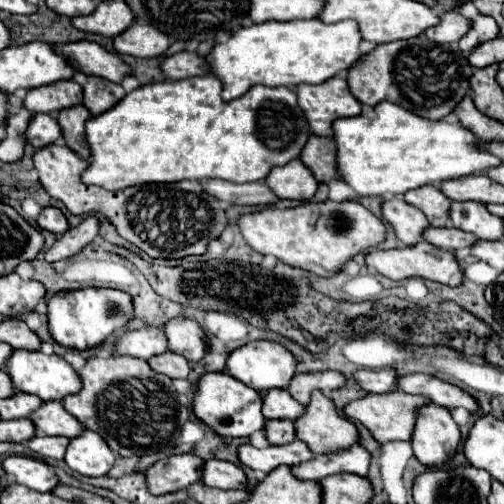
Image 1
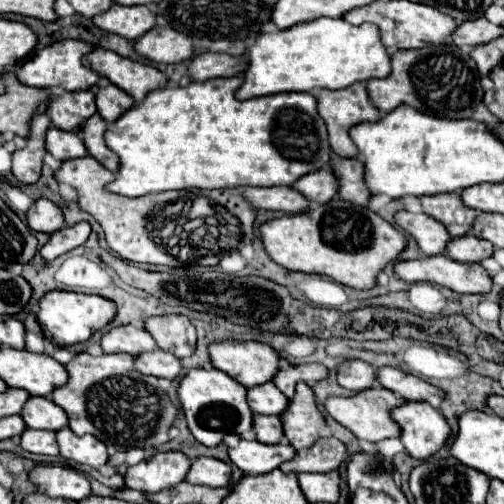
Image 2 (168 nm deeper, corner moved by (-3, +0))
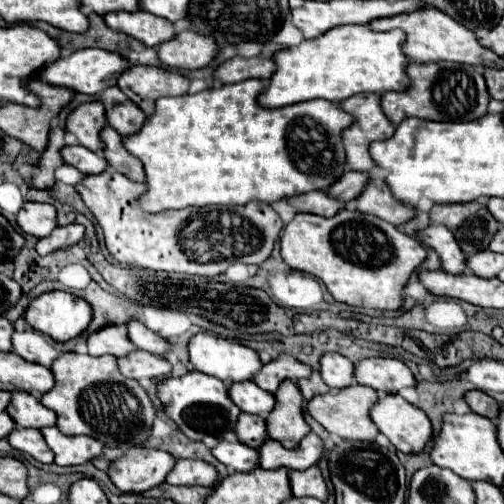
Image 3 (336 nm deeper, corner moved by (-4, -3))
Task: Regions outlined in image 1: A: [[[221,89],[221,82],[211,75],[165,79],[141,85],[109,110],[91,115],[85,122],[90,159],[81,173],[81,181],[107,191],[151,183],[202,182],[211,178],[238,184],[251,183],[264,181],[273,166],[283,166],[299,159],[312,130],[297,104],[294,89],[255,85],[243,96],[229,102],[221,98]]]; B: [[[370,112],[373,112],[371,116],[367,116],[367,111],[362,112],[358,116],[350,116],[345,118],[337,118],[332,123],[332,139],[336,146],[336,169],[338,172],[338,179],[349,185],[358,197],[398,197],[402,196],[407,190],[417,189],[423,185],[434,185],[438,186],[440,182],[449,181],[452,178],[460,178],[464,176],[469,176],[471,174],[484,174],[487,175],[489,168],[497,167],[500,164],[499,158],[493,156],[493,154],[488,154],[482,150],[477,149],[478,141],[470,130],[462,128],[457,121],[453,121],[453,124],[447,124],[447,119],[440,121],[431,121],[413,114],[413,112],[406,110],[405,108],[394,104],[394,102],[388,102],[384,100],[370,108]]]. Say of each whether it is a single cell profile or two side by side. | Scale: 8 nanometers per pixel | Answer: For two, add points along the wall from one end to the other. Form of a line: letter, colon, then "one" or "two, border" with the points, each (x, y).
A: one
B: one

